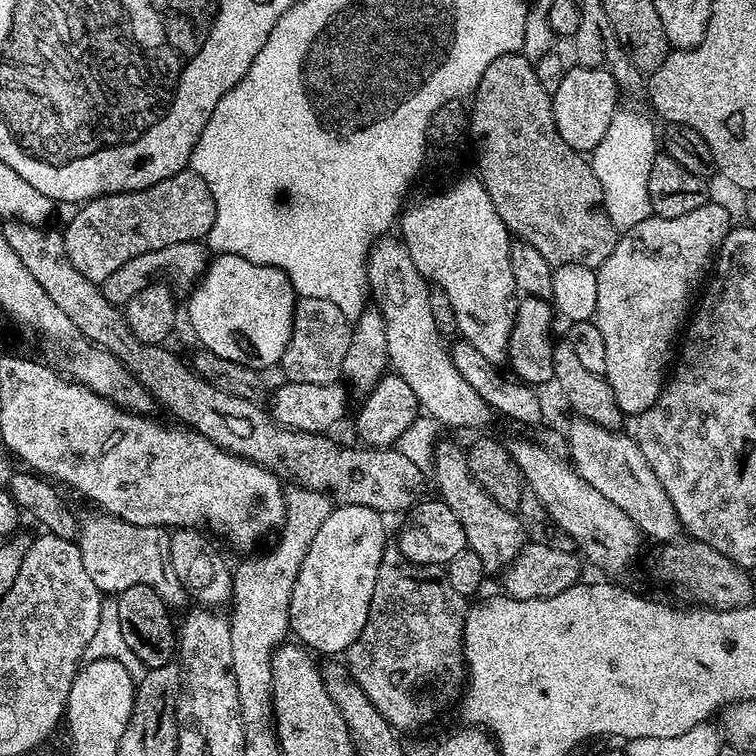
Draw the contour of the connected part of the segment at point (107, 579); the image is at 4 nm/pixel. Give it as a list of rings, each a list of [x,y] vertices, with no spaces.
[[[99,515],[88,516],[85,520],[83,517],[78,528],[78,543],[82,566],[86,566],[86,574],[90,574],[101,594],[118,594],[141,584],[153,588],[169,606],[187,602],[187,588],[168,559],[169,533],[165,529],[134,526],[117,516]]]

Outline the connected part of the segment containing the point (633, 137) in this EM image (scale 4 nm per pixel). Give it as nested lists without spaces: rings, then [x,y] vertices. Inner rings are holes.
[[[621,107],[614,114],[614,122],[602,137],[602,142],[590,153],[590,163],[598,182],[602,182],[604,209],[617,230],[633,228],[650,215],[648,183],[650,166],[658,155],[658,128],[640,112]]]

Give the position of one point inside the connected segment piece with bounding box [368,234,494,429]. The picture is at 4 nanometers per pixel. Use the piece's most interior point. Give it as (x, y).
(416, 353)

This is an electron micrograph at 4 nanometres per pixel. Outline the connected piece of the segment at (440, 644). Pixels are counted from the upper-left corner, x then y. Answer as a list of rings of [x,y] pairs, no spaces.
[[[399,546],[385,547],[378,578],[374,578],[374,598],[370,598],[366,626],[346,653],[346,667],[352,679],[358,682],[366,698],[374,702],[388,725],[400,734],[430,727],[455,700],[457,703],[461,699],[466,687],[464,623],[470,604],[450,586],[447,575],[439,576],[436,572],[439,571],[410,562]]]

